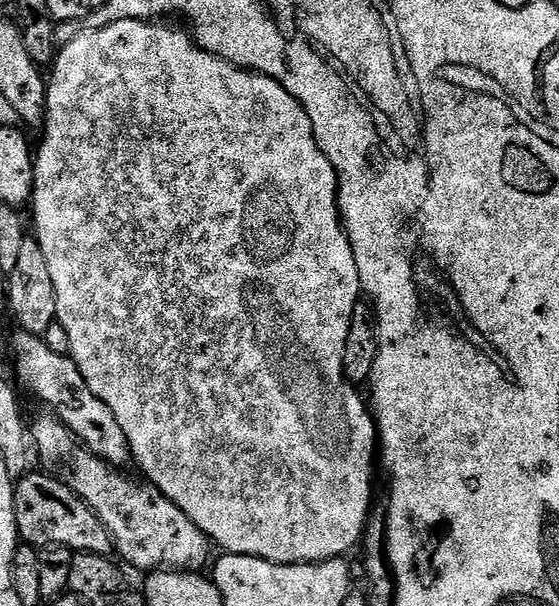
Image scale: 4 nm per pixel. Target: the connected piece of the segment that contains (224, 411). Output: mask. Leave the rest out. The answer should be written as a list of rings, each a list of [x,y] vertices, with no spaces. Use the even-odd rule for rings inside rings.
[[[129,18],[110,22],[107,26],[95,30],[79,29],[78,33],[69,39],[70,43],[67,46],[65,43],[59,49],[52,67],[54,75],[49,75],[48,78],[44,127],[46,139],[43,140],[42,147],[37,147],[34,158],[35,186],[32,207],[34,206],[34,226],[38,229],[36,237],[48,260],[52,288],[56,288],[57,322],[62,325],[64,332],[68,332],[69,357],[73,358],[74,363],[80,368],[88,388],[109,408],[112,416],[116,416],[116,424],[120,424],[130,445],[133,461],[138,461],[139,468],[146,473],[143,474],[145,481],[156,487],[165,498],[172,500],[172,504],[180,507],[188,516],[188,520],[192,520],[196,528],[203,530],[215,547],[223,546],[221,549],[227,554],[256,556],[285,566],[294,566],[298,562],[327,562],[329,558],[349,555],[349,550],[357,542],[359,545],[363,541],[366,523],[372,514],[370,485],[374,482],[374,466],[376,470],[378,427],[367,399],[358,395],[359,387],[353,382],[347,382],[344,372],[344,348],[348,344],[348,328],[352,324],[354,309],[359,304],[363,289],[356,256],[342,223],[342,211],[338,202],[338,174],[316,140],[308,112],[279,82],[254,70],[233,66],[228,60],[199,46],[187,31],[186,35],[184,31],[166,25],[170,24],[162,20]]]

